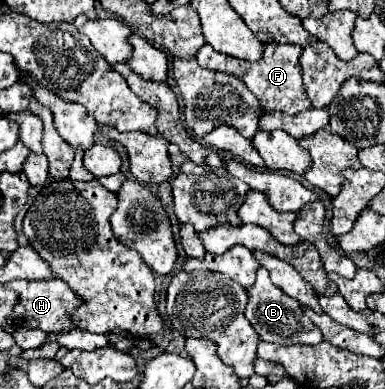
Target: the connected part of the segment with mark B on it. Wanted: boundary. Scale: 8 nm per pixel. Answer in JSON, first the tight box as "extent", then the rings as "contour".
{"extent":[245,268,325,346],"contour":[[[265,268],[257,270],[257,282],[247,292],[249,292],[249,304],[245,308],[245,318],[255,328],[255,332],[259,332],[259,338],[263,342],[289,346],[289,344],[319,344],[325,340],[321,330],[303,314],[301,304],[289,298],[281,288],[277,288],[269,280],[269,272],[265,272]]]}

